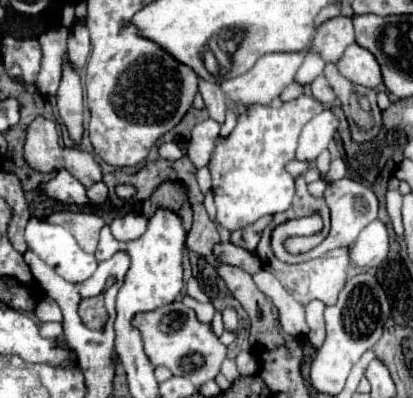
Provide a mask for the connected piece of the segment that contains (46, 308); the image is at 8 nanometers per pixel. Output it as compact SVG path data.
M45 297L45 299L37 305L35 315L37 315L37 319L39 319L41 323L45 323L45 321L63 321L63 315L61 315L59 305L57 305L53 299L49 299L49 297Z

